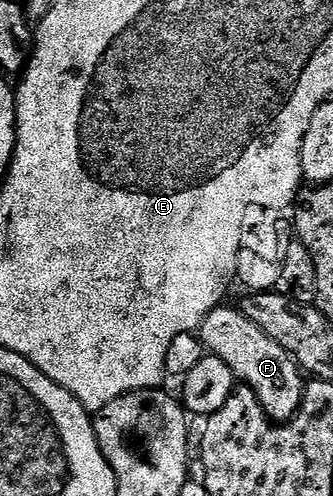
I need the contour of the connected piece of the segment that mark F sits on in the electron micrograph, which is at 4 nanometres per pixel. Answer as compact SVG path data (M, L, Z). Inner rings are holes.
M229 305L216 307L201 321L198 334L205 348L220 358L233 371L235 378L251 388L264 411L274 421L293 419L304 400L306 375L295 357L278 345L254 321L246 318L243 310Z

